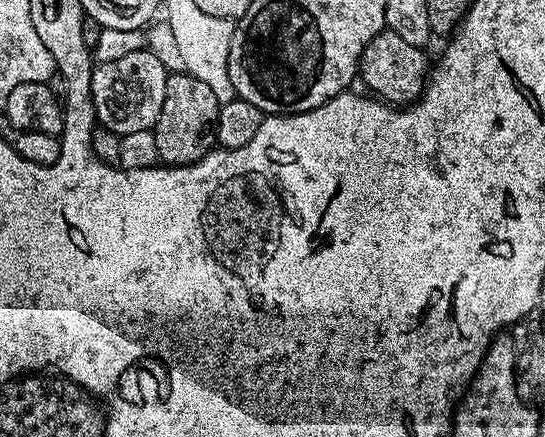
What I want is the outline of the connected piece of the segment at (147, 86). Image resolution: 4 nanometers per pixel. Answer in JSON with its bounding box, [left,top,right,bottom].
[88,50,167,137]

